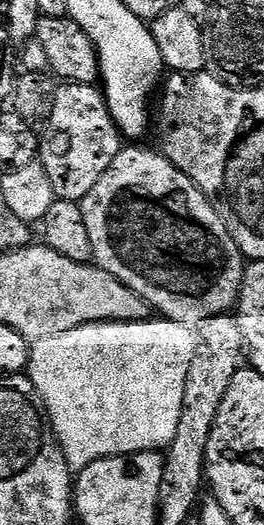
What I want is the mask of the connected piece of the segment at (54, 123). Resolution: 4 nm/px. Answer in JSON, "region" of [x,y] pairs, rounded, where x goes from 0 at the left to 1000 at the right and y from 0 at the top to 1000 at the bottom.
{"region":[[[223,158],[205,170],[197,217],[167,238],[167,250],[152,259],[152,310],[197,347],[208,375],[223,381],[311,383],[333,370],[333,362],[348,362],[348,354],[379,347],[409,316],[424,316],[439,293],[470,280],[470,261],[447,250],[439,232],[409,210],[402,185],[356,160]]]}

